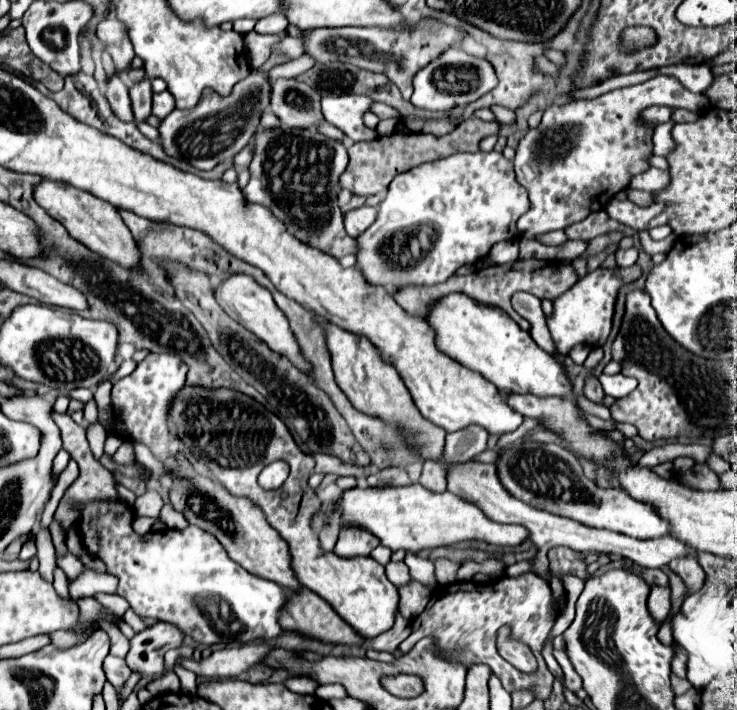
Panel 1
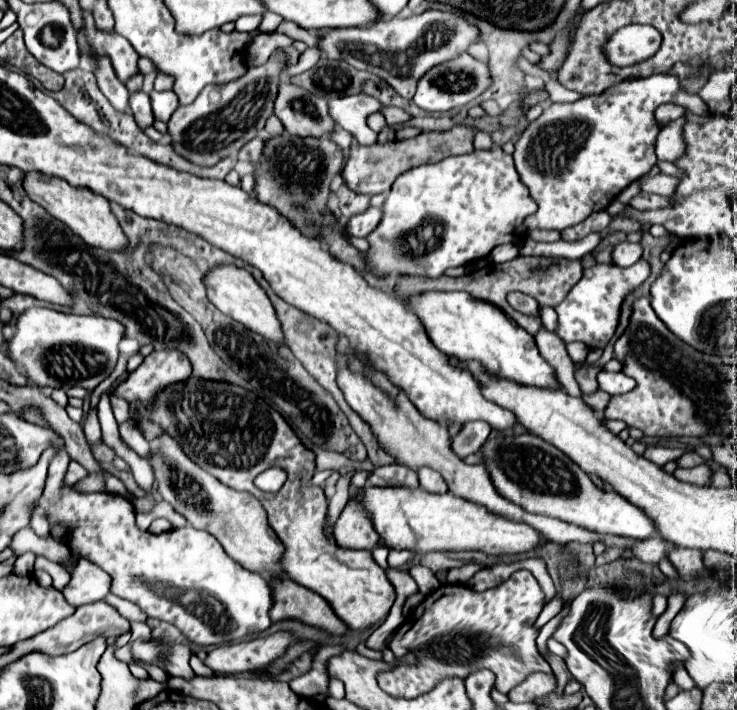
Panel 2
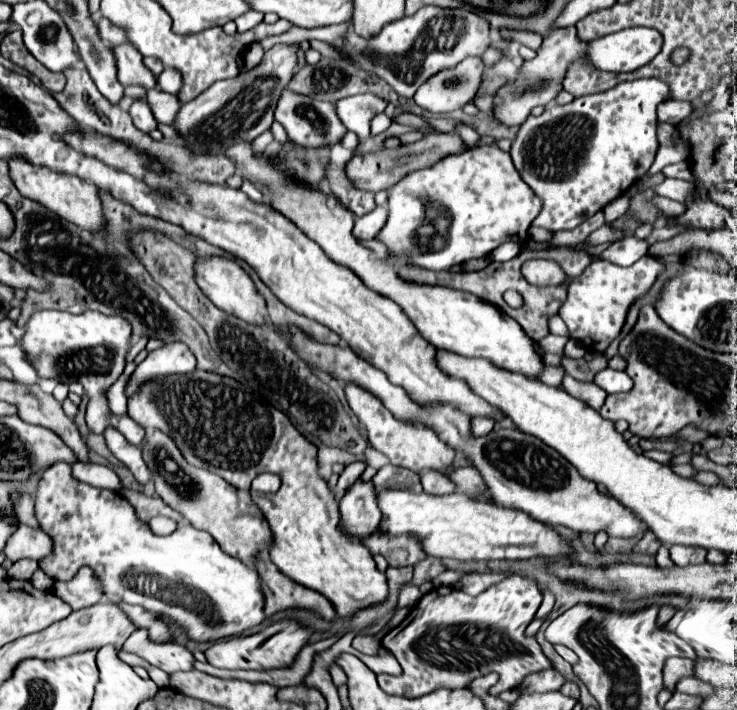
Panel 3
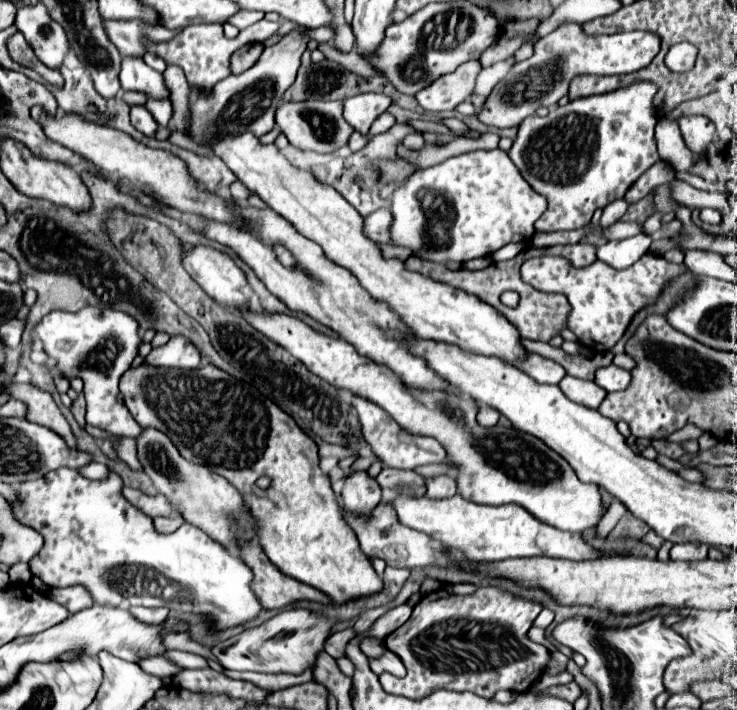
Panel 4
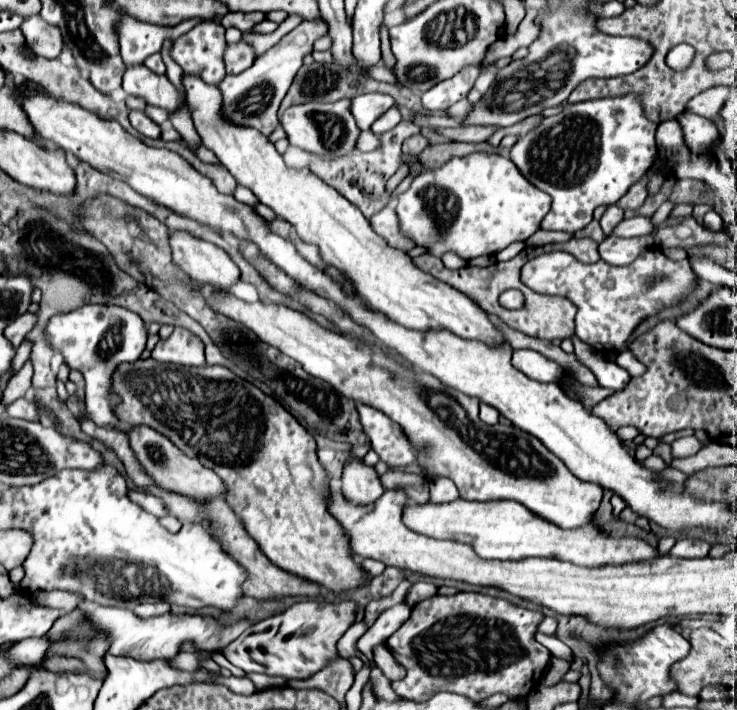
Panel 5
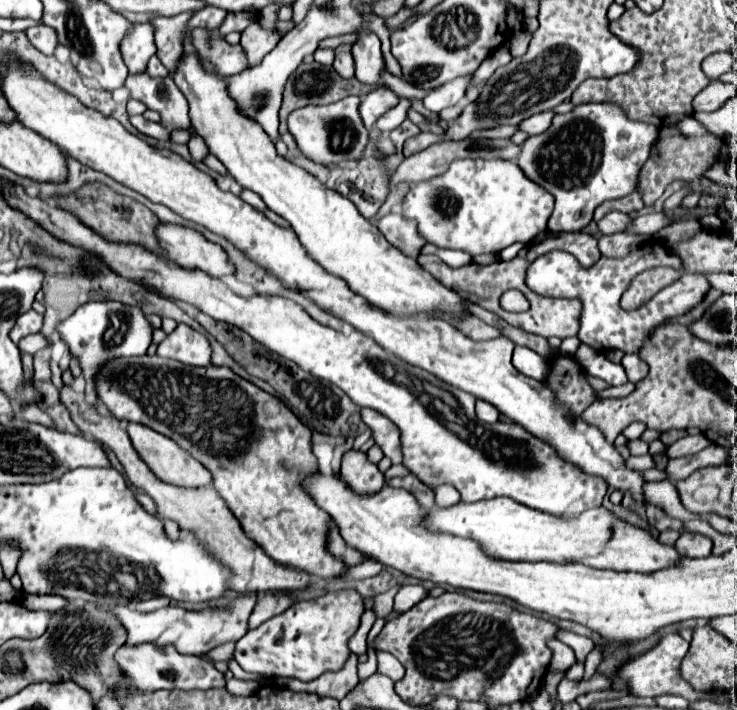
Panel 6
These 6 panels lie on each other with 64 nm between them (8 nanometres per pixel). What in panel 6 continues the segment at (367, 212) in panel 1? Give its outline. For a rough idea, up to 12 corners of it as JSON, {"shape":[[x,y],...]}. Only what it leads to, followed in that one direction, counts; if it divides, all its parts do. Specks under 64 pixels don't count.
{"shape":[[400,212],[378,220],[378,230],[400,252],[418,260],[426,240]]}

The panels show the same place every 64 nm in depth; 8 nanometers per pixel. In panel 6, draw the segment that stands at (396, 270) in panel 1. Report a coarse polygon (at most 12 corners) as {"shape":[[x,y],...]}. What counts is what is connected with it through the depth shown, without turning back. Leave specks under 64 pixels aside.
{"shape":[[454,160],[402,214],[472,256],[530,244],[554,196],[508,160]]}

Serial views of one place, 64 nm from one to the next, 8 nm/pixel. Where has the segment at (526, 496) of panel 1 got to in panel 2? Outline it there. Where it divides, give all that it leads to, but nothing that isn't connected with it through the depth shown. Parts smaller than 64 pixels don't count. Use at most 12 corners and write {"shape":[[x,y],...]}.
{"shape":[[500,432],[480,456],[492,484],[528,512],[634,540],[640,508],[602,492],[564,452]]}

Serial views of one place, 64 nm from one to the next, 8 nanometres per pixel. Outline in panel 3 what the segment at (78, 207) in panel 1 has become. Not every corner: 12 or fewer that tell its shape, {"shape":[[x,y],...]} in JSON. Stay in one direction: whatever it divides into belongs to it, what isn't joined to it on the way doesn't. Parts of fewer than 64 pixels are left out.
{"shape":[[8,158],[18,192],[76,226],[104,228],[94,184]]}

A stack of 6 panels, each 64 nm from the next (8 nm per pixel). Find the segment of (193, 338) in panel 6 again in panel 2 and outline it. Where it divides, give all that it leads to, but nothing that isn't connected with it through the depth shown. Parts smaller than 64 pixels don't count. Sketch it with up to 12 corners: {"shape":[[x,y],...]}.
{"shape":[[180,350],[144,358],[116,394],[148,404],[160,388],[186,380]]}

